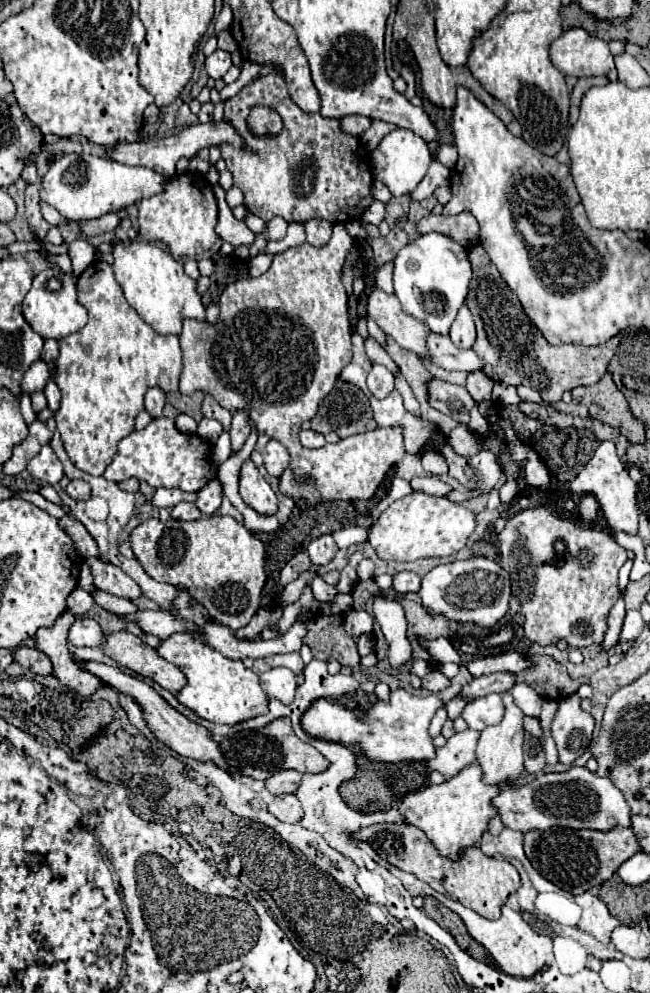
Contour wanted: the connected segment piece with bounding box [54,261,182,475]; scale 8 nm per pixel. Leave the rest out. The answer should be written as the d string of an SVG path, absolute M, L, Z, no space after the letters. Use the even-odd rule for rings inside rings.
M94 261L78 277L78 301L88 309L88 323L80 331L58 339L60 357L56 359L54 381L62 391L62 403L54 415L58 431L62 435L64 451L70 461L90 473L102 475L114 457L114 449L120 439L134 431L134 419L144 409L144 393L150 387L160 387L162 391L178 391L178 377L182 371L182 351L176 335L158 335L144 319L128 305L122 287L114 279L114 271L108 269L106 261Z

